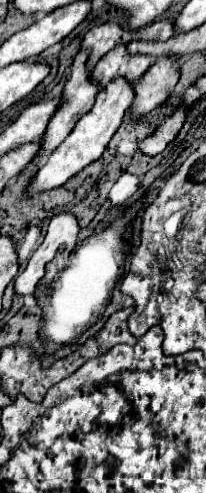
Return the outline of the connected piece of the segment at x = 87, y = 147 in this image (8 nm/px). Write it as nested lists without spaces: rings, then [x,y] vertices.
[[[124,77],[110,81],[104,89],[100,89],[94,107],[86,115],[82,115],[78,119],[78,123],[72,129],[72,133],[52,151],[48,161],[38,169],[36,177],[30,181],[30,195],[62,187],[68,179],[72,179],[86,165],[90,165],[92,161],[100,159],[100,155],[104,153],[108,141],[118,131],[118,127],[122,123],[122,117],[128,111],[128,107],[132,105],[132,101],[134,101],[134,83],[130,83]]]

